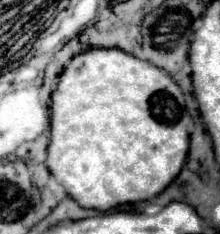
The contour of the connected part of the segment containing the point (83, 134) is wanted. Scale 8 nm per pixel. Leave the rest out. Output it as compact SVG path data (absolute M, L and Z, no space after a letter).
M88 49L88 51L82 51L70 59L70 63L64 67L64 71L58 77L56 91L52 93L52 111L50 111L52 137L50 137L50 145L48 145L50 159L46 159L46 167L56 177L56 181L66 189L66 193L82 207L108 211L116 205L146 201L146 199L160 195L180 173L180 169L186 161L186 155L188 155L188 123L190 123L190 115L184 105L184 95L182 95L178 83L168 73L164 73L160 67L156 67L148 61L136 59L134 55L130 55L122 49Z

